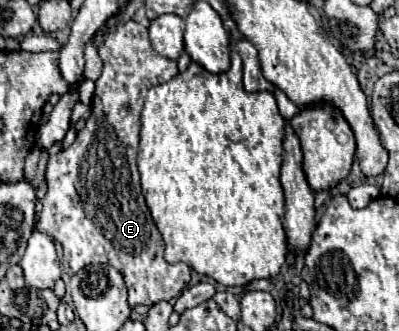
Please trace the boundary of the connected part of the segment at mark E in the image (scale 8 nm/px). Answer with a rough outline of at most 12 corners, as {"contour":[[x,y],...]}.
{"contour":[[134,20],[98,44],[92,116],[52,154],[36,230],[66,274],[114,266],[128,304],[184,262],[140,192],[140,110],[178,74]]}

